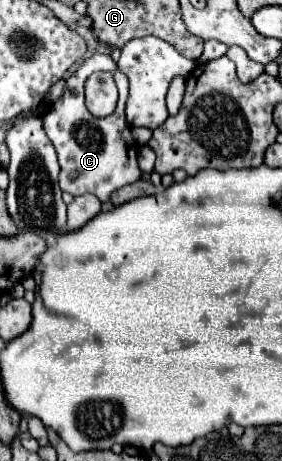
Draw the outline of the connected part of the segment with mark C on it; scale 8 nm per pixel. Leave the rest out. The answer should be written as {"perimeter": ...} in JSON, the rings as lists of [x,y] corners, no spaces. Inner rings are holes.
{"perimeter":[[[93,55],[89,57],[75,75],[67,79],[67,91],[59,101],[55,101],[49,111],[43,115],[43,129],[47,137],[51,139],[59,165],[59,185],[63,191],[77,195],[93,193],[99,201],[109,201],[111,193],[115,189],[121,189],[129,183],[135,183],[141,177],[139,165],[137,165],[137,141],[131,135],[131,129],[125,121],[125,101],[129,97],[129,79],[123,71],[117,69],[117,63],[109,55]],[[95,71],[107,71],[113,75],[115,85],[119,89],[119,101],[113,115],[97,119],[93,117],[85,107],[85,81]]]}

